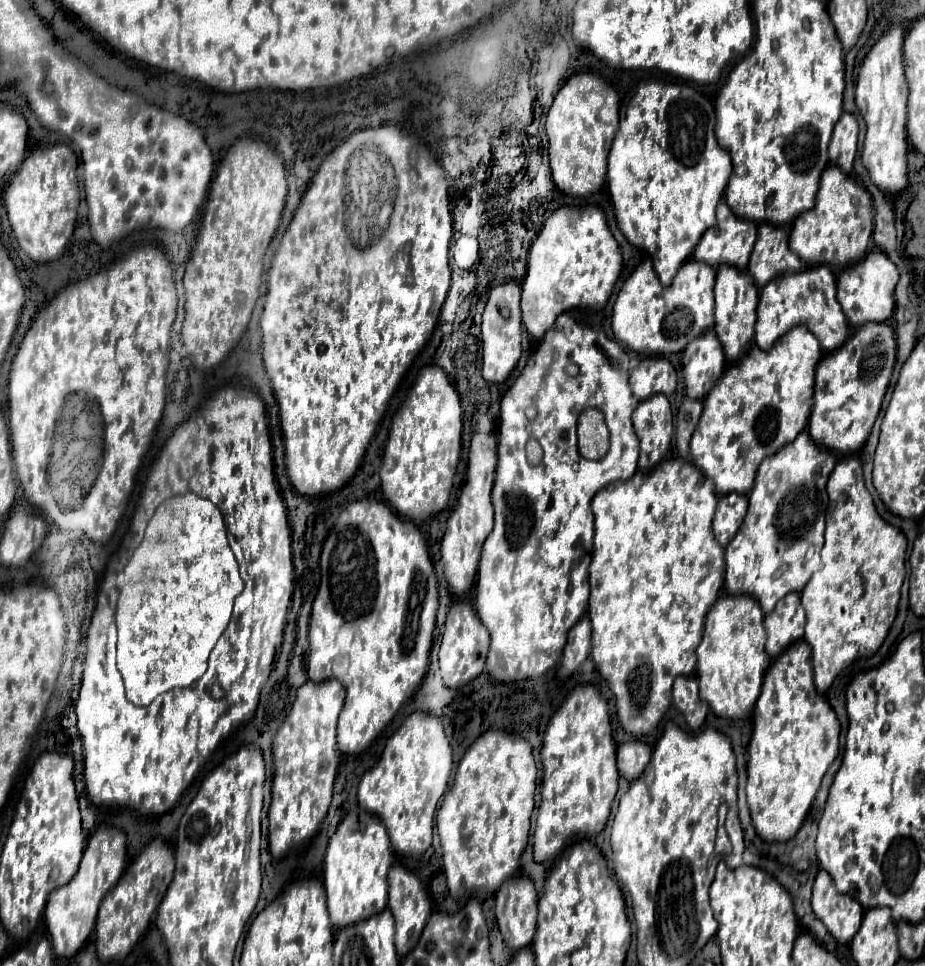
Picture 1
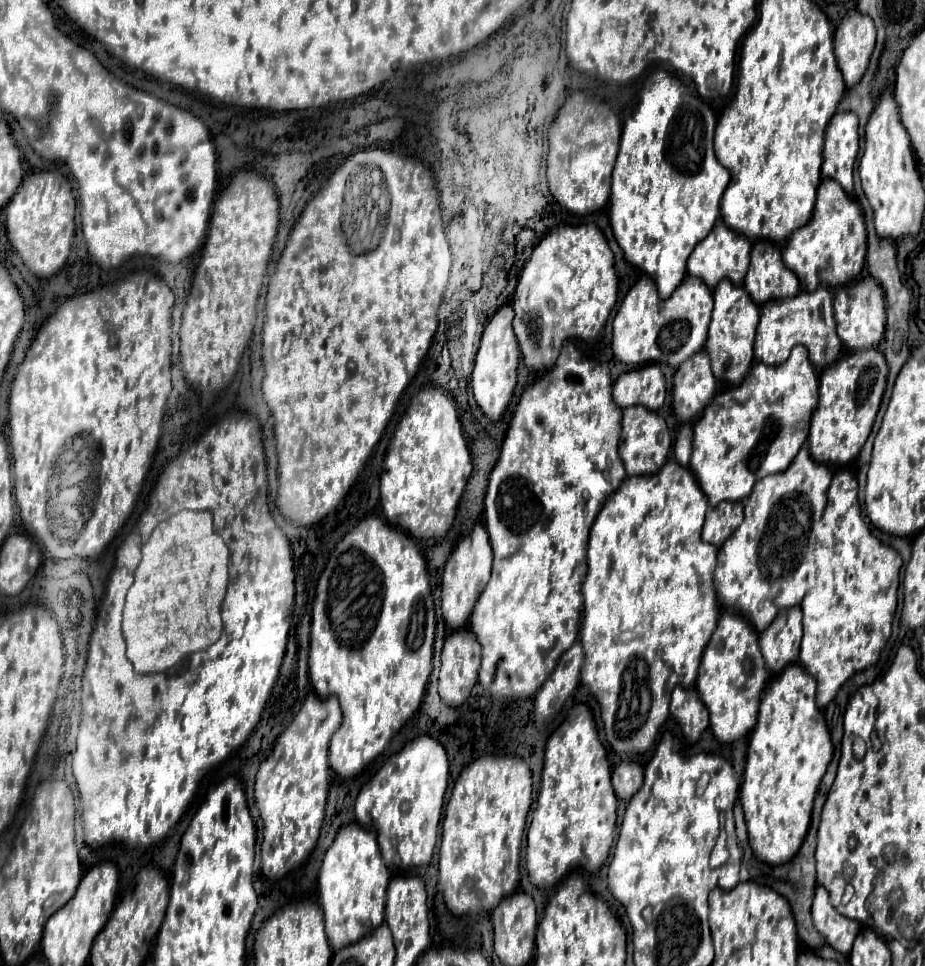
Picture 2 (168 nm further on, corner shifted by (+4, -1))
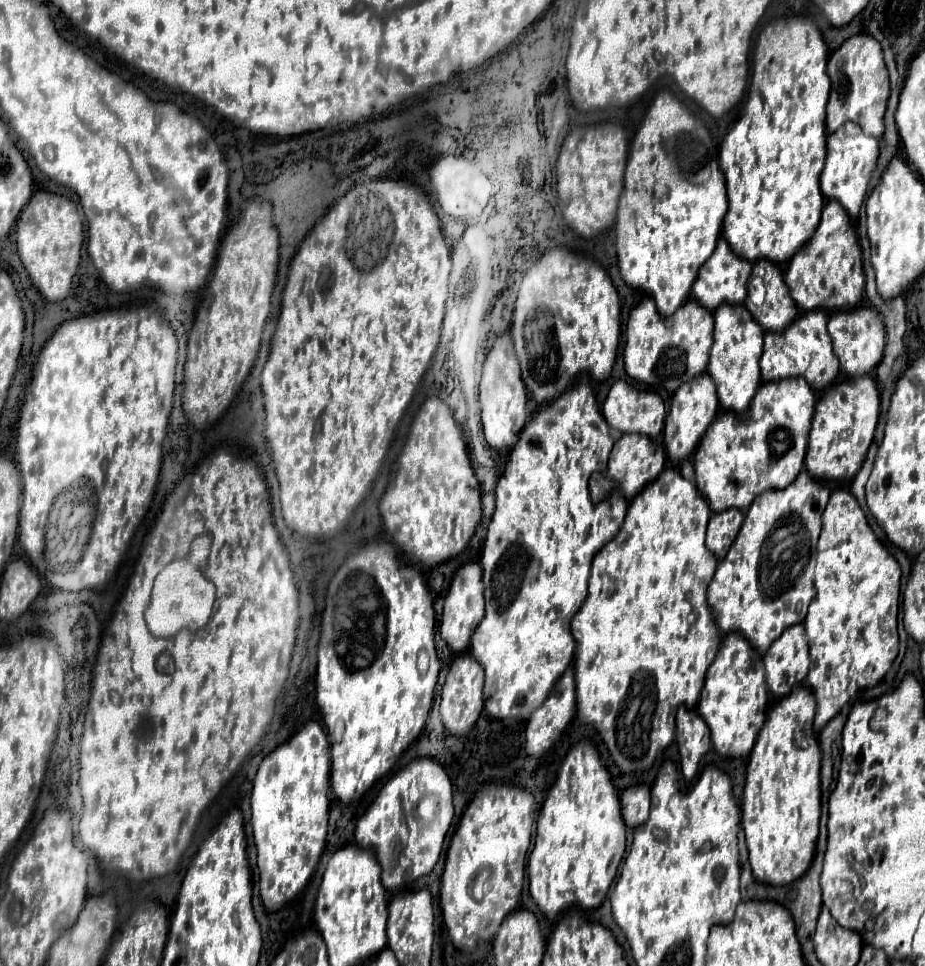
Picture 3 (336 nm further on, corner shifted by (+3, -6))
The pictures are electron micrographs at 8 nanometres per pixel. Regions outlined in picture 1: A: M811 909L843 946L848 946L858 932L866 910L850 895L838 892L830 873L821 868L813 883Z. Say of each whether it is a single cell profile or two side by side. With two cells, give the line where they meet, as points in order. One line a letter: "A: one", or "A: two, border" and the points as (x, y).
A: one

